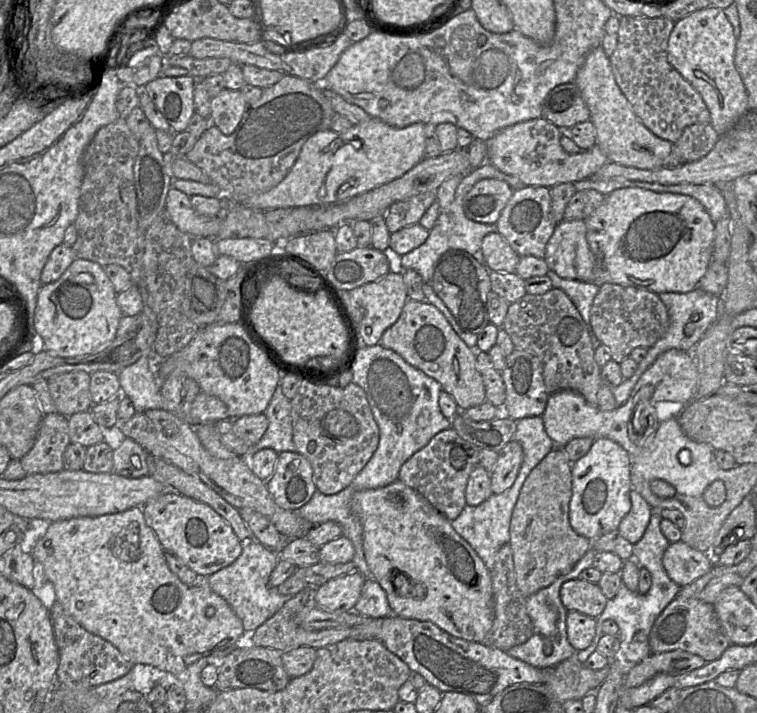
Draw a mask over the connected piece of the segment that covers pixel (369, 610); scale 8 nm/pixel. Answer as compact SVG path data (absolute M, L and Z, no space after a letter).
M366 578L353 611L371 618L384 618L393 615L385 591L373 578Z

